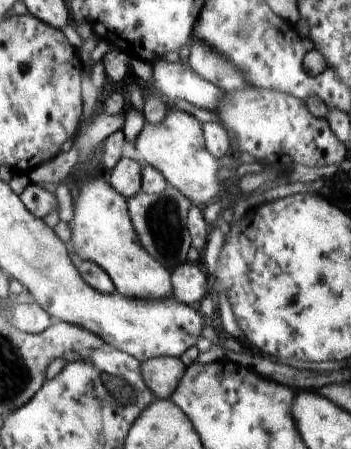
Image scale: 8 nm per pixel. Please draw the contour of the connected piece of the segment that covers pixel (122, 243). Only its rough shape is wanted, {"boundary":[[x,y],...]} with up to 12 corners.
{"boundary":[[107,178],[75,184],[69,252],[117,294],[173,298]]}

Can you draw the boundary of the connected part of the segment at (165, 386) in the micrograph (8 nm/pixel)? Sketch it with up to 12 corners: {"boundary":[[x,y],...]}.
{"boundary":[[179,358],[141,362],[141,376],[157,400],[169,400],[185,366]]}

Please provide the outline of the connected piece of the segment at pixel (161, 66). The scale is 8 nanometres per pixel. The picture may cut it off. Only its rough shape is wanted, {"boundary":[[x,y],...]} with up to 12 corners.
{"boundary":[[151,64],[151,86],[169,104],[219,112],[225,92],[187,64]]}

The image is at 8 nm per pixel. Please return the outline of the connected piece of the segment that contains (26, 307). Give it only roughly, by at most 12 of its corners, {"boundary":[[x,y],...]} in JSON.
{"boundary":[[39,304],[9,306],[9,320],[21,332],[43,334],[53,326]]}

